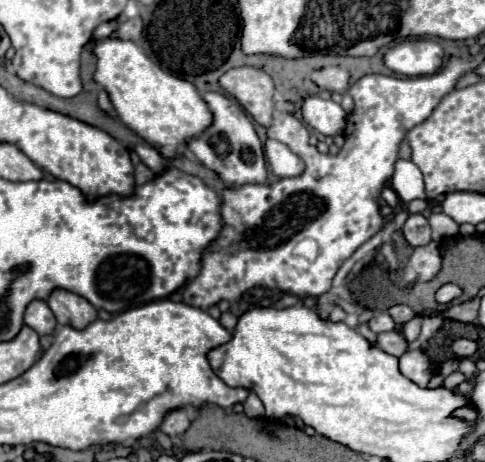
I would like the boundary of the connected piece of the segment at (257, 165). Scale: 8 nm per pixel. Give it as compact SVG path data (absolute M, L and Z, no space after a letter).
M206 92L204 100L208 102L214 124L196 140L188 142L188 148L196 154L198 162L202 162L206 168L216 172L226 184L230 186L242 186L242 184L264 184L268 180L262 142L254 132L252 122L240 108L236 100L226 98L220 92Z

